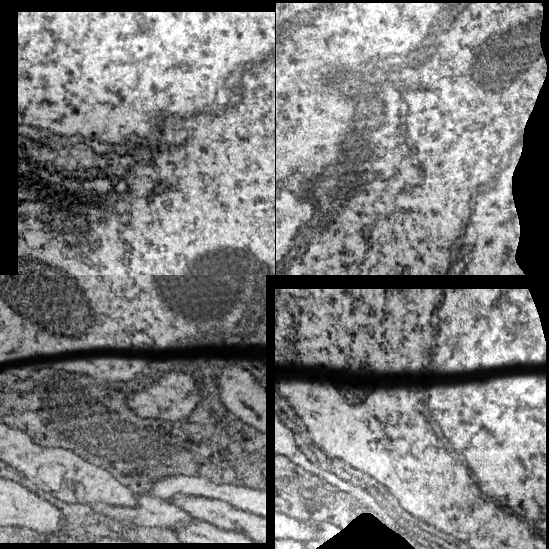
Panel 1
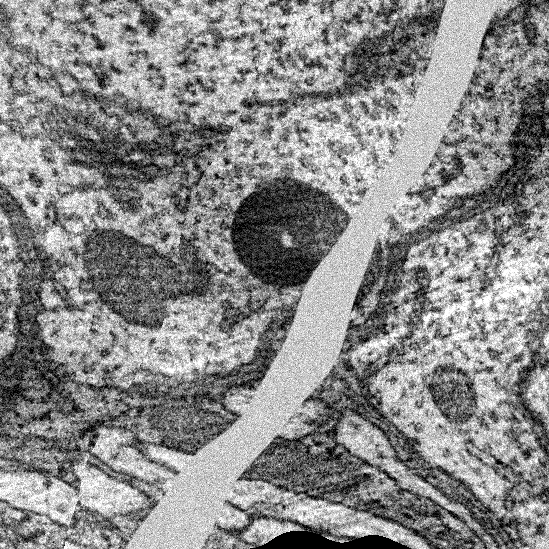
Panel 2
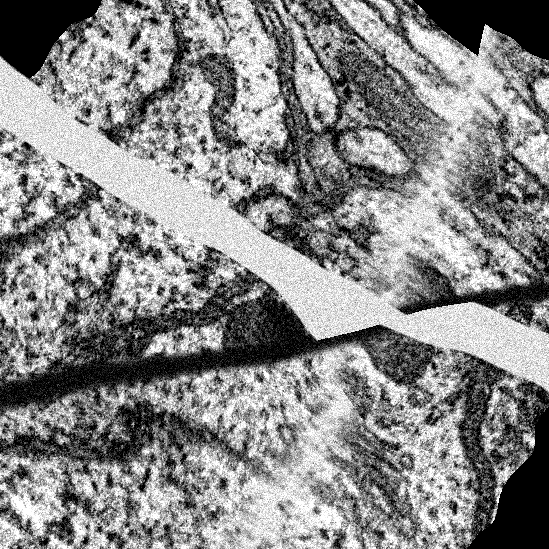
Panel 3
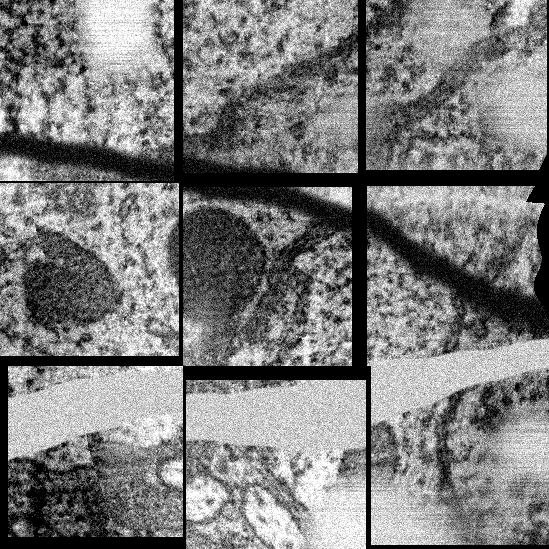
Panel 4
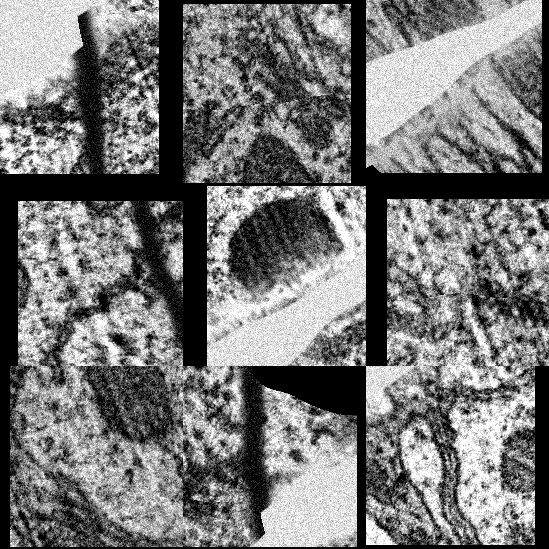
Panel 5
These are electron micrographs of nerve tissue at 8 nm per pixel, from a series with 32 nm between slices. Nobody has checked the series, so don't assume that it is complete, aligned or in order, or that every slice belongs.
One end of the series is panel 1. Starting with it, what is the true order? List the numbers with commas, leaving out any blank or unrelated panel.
1, 4, 5, 3, 2

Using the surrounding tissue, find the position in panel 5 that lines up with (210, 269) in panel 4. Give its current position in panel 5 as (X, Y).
(285, 260)

